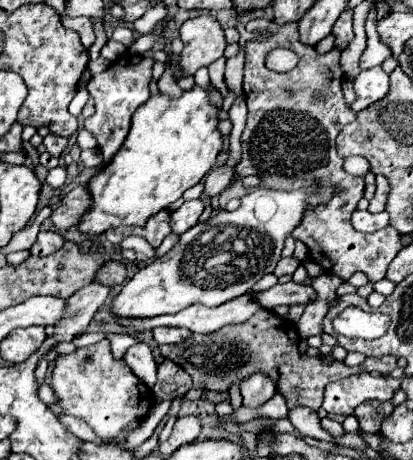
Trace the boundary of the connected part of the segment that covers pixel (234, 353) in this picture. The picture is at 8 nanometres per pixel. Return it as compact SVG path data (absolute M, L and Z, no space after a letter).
M260 310L256 316L242 324L228 324L210 334L192 334L188 340L180 344L160 346L164 358L180 364L194 380L196 388L226 392L230 384L240 378L244 380L252 372L264 372L276 380L276 390L286 398L288 408L302 404L312 410L318 410L322 404L324 386L336 378L344 378L358 372L378 372L392 374L396 368L396 356L386 358L366 358L358 368L348 368L340 360L324 362L322 356L300 354L298 350L298 332L294 324L288 324L286 318L276 316L272 310Z

